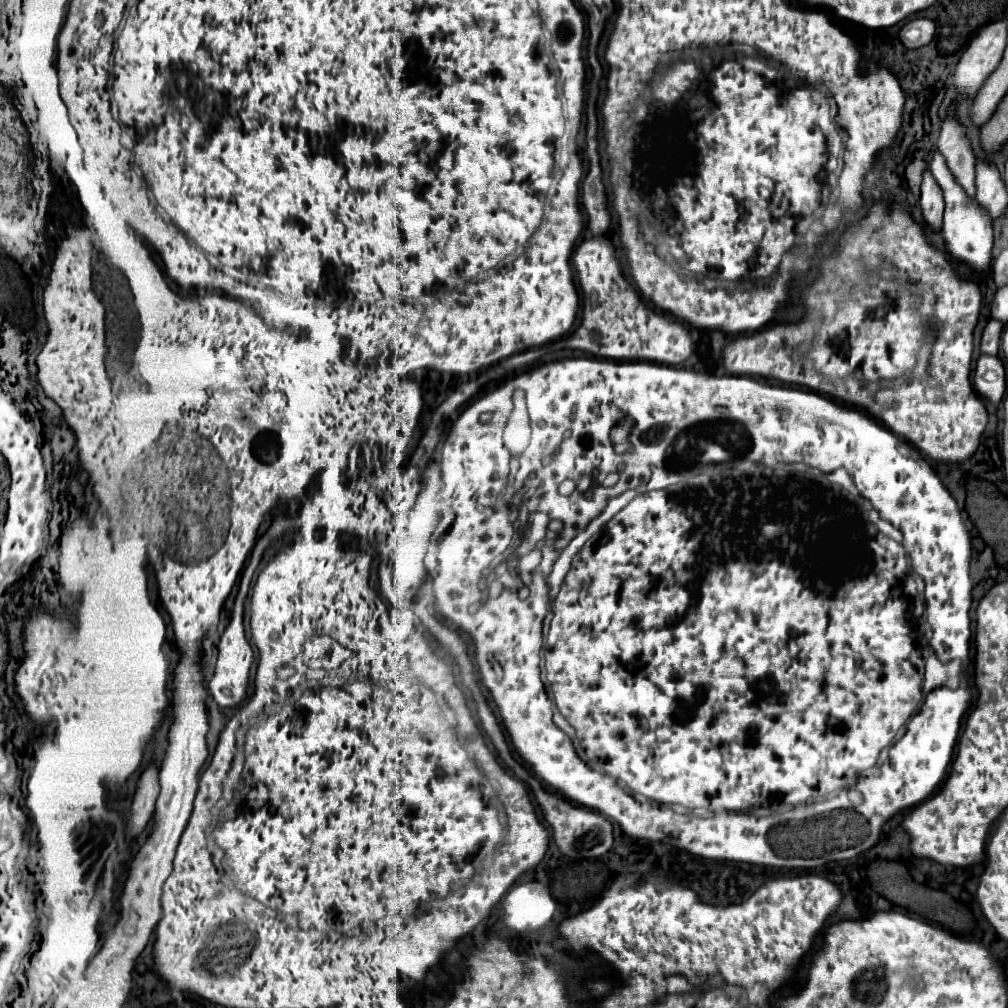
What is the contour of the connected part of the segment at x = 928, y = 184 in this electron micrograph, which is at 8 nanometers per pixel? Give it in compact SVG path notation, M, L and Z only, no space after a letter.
M929 170L923 176L923 184L921 184L921 214L925 220L925 226L929 230L939 230L941 228L941 220L943 220L943 196L941 190L937 188L937 184L931 180Z

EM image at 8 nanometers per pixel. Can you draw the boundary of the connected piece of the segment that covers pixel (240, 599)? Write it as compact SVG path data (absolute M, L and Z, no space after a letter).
M243 586L241 594L237 594L237 598L235 598L235 608L233 608L233 614L231 614L231 622L229 622L227 630L223 632L221 642L217 646L219 656L217 656L217 664L215 664L215 674L209 681L209 692L221 708L233 708L241 704L243 698L245 698L245 692L247 692L247 684L249 684L249 670L251 670L251 664L253 664L253 650L247 642L245 626L243 626L245 596L247 596L247 586Z

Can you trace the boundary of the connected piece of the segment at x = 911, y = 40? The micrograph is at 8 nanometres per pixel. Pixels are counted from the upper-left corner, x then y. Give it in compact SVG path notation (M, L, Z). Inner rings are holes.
M915 18L915 20L909 20L901 26L899 30L899 40L905 48L921 48L925 44L929 44L935 36L935 24L933 20L927 20L927 18Z

